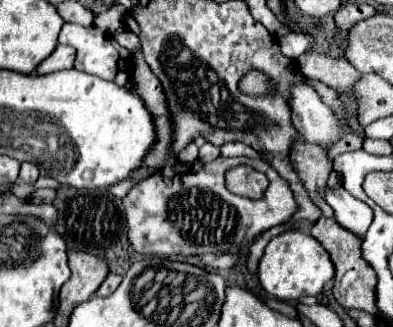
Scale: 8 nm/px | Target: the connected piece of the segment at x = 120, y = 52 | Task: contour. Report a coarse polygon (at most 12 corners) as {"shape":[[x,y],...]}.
{"shape":[[64,24],[74,68],[126,86],[132,54],[96,26]]}

